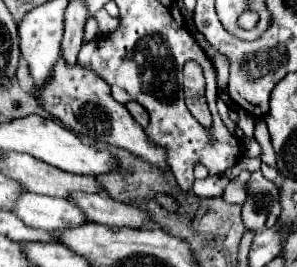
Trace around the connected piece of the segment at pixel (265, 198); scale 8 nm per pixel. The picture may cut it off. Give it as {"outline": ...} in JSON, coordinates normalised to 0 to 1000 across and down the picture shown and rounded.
{"outline":[[[875,637],[848,644],[835,674],[835,734],[815,764],[815,824],[828,861],[869,876],[889,854],[902,794],[936,757],[936,734],[943,719],[923,682],[896,674]]]}

